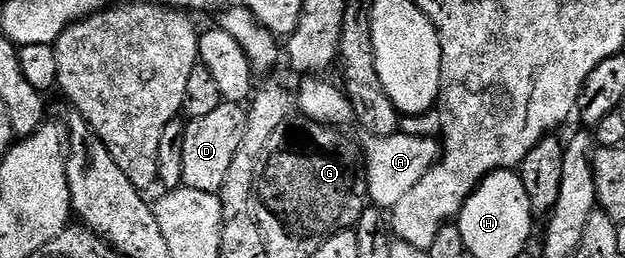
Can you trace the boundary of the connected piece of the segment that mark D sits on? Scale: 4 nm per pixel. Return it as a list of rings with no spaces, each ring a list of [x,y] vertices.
[[[222,101],[219,109],[207,113],[207,117],[190,119],[186,122],[181,178],[184,186],[212,195],[220,192],[223,181],[231,169],[231,161],[235,161],[235,153],[239,153],[239,145],[243,145],[243,133],[247,133],[248,116],[249,112],[242,104]]]

